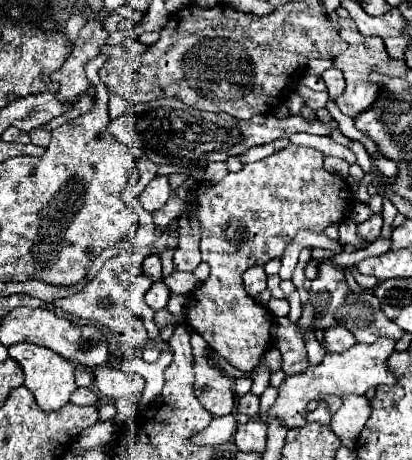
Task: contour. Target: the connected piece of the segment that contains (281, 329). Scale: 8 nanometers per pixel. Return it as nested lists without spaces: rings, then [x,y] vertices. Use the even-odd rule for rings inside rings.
[[[288,317],[276,319],[272,327],[272,337],[274,337],[274,347],[282,351],[282,371],[286,377],[298,375],[298,371],[306,371],[306,347],[302,343],[302,337],[296,331],[296,323],[290,323]]]

